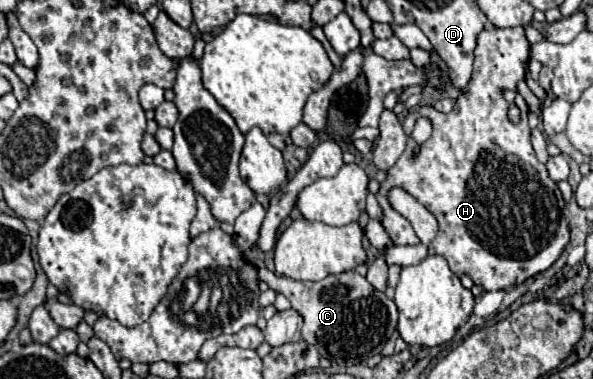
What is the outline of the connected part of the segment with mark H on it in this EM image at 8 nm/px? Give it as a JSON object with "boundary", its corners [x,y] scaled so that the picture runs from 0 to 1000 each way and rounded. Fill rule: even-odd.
{"boundary":[[[818,74],[804,95],[801,127],[801,164],[798,164],[798,201],[791,222],[777,237],[767,280],[757,301],[734,290],[730,280],[707,280],[690,290],[686,311],[680,317],[680,343],[693,359],[696,327],[703,311],[720,306],[730,322],[730,354],[713,380],[703,380],[696,364],[686,369],[686,391],[669,422],[669,433],[656,449],[653,475],[642,485],[636,507],[636,528],[646,549],[646,602],[653,607],[656,628],[669,649],[683,644],[707,644],[707,628],[686,575],[680,575],[659,538],[656,538],[656,501],[680,496],[690,507],[703,533],[710,533],[740,586],[740,612],[734,633],[723,644],[723,670],[740,670],[757,691],[757,707],[777,728],[791,723],[794,739],[818,760],[818,765],[852,765],[858,755],[879,749],[889,734],[922,712],[949,665],[960,639],[960,596],[949,570],[949,517],[939,485],[926,470],[919,433],[902,417],[902,401],[892,375],[895,338],[889,327],[889,274],[879,248],[868,253],[868,274],[879,290],[875,322],[862,322],[855,311],[858,269],[845,253],[848,232],[872,243],[872,216],[885,206],[889,164],[892,164],[892,106],[885,100],[885,74]]]}

